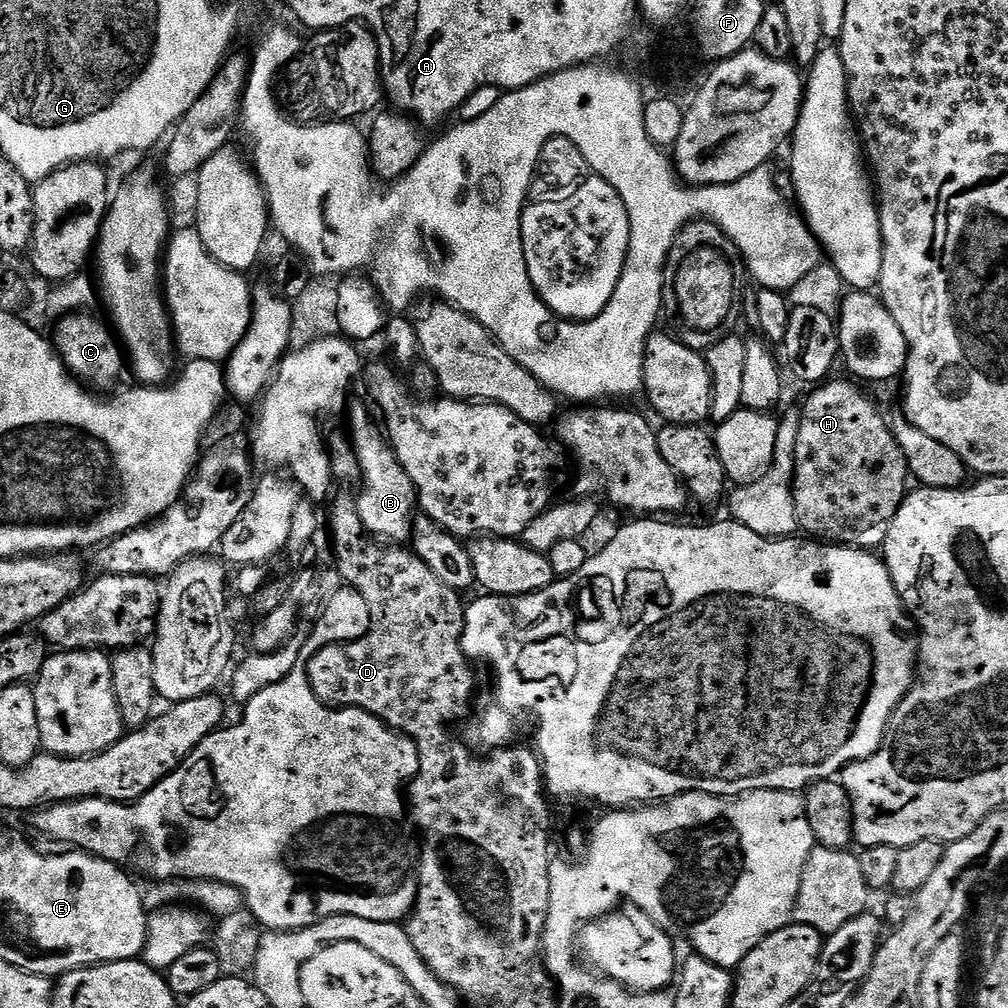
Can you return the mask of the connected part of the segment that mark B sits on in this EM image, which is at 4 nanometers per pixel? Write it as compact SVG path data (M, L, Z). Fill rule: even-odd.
M356 404L353 408L351 405L346 412L348 424L352 427L350 441L364 479L362 491L359 493L361 496L358 496L358 511L369 537L404 546L411 541L412 522L418 515L416 487L414 482L410 482L410 474L402 470L402 462L398 462L398 454L392 449L392 442L385 429L378 420L376 425L376 420L372 417L373 409L365 404Z

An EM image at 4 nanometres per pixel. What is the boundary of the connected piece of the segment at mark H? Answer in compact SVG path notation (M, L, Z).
M832 378L827 382L821 383L819 386L813 387L809 392L812 393L805 398L804 404L802 403L802 407L800 408L801 424L798 426L798 442L796 443L794 474L792 475L791 487L799 531L821 542L842 544L846 548L879 549L883 545L886 534L890 530L890 522L894 522L894 518L898 514L904 497L910 488L910 473L904 452L898 446L895 438L892 437L892 429L889 421L884 421L884 416L880 413L879 406L862 389L855 388L852 384L847 384L844 378Z

